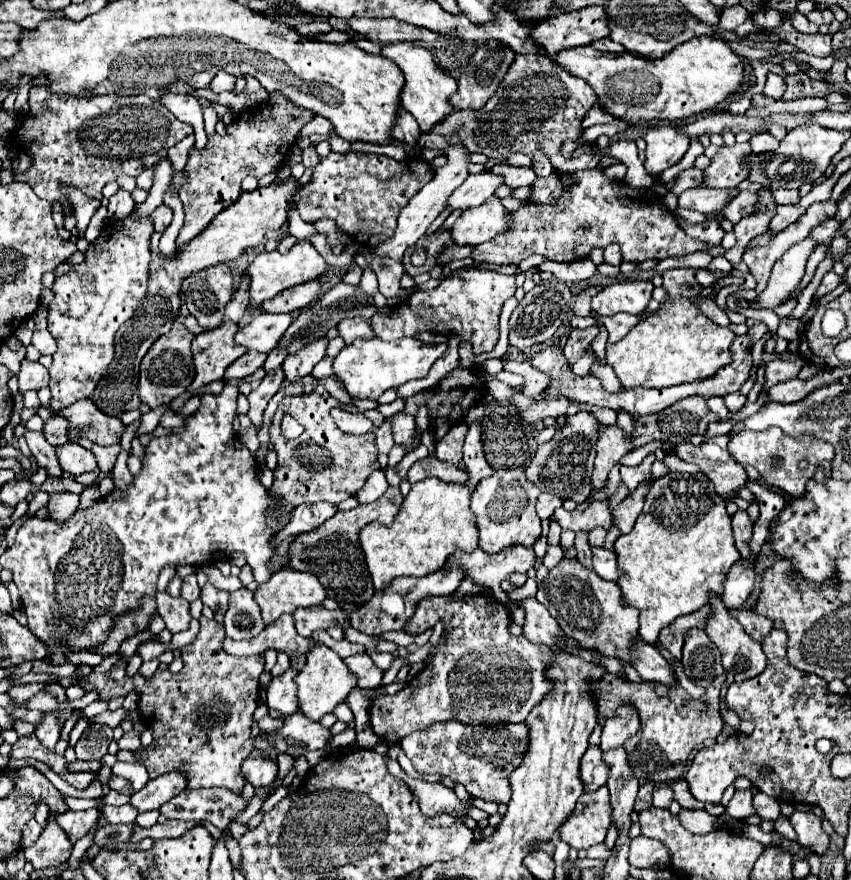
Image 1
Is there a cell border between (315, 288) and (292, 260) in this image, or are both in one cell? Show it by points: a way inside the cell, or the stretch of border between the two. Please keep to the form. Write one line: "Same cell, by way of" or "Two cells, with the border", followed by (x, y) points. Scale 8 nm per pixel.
Two cells, with the border (258, 310), (261, 303), (264, 303), (267, 299), (272, 299), (277, 293), (281, 293), (281, 291), (289, 287), (308, 283), (315, 279), (319, 280)

